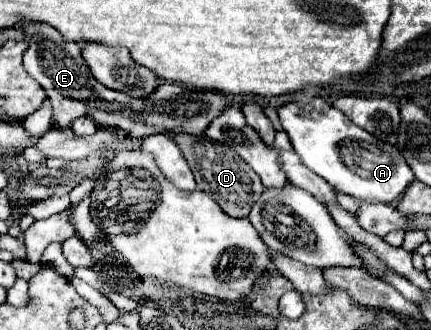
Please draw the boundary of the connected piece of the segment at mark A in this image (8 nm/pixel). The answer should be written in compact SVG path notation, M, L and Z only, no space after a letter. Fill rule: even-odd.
M312 97L284 103L276 109L276 113L302 163L342 193L364 201L392 203L406 189L406 185L414 181L412 169L406 165L404 157L394 145L382 143L368 135L364 129L348 121L340 109L328 105L324 99Z

